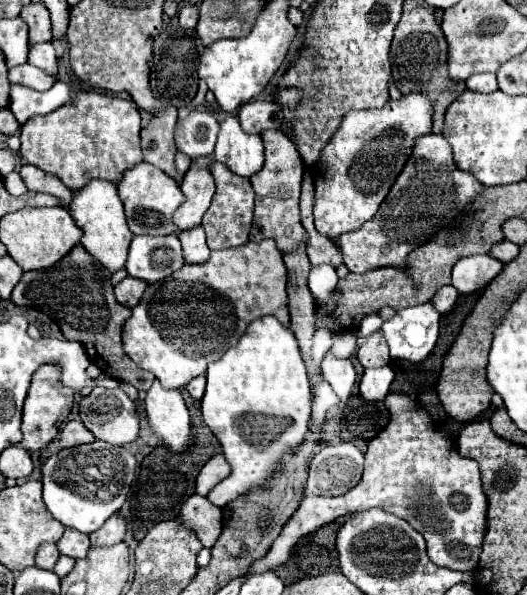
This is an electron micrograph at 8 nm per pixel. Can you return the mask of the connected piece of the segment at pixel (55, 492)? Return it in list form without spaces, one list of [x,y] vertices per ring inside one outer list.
[[[103,441],[61,449],[43,465],[43,501],[49,513],[65,527],[93,533],[125,503],[135,467],[135,457],[127,449]]]

